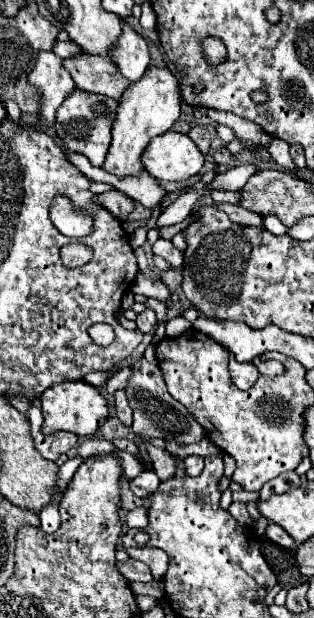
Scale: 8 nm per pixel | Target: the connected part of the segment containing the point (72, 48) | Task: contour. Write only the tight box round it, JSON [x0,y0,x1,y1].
[53,42,85,58]

